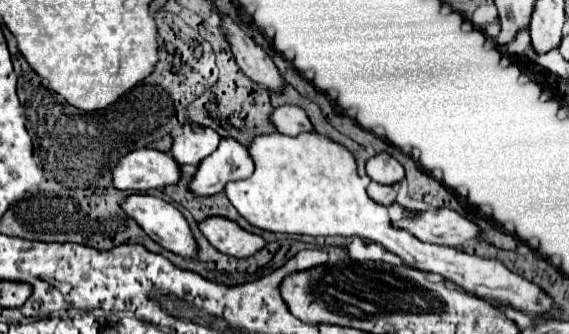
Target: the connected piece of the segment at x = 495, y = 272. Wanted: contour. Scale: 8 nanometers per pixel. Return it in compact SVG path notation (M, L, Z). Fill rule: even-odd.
M288 104L278 106L270 114L270 122L280 134L274 132L266 136L256 136L250 142L248 152L254 162L252 176L228 182L224 188L232 206L252 226L282 234L358 236L382 244L388 252L400 256L406 264L412 264L418 270L440 274L444 280L450 280L480 298L490 298L532 314L542 314L552 308L550 296L546 296L536 284L510 272L496 258L480 258L462 250L426 244L406 230L392 228L388 220L388 208L376 204L366 194L352 152L342 148L342 144L330 140L328 136L312 132L312 124L302 108L294 108Z

